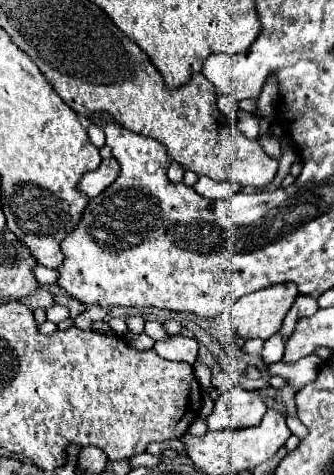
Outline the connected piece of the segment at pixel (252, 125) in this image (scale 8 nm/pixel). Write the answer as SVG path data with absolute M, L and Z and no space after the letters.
M239 110L237 116L239 116L237 128L239 128L247 138L253 138L253 140L255 140L255 138L259 136L259 118L257 118L255 114L243 112L243 110Z

